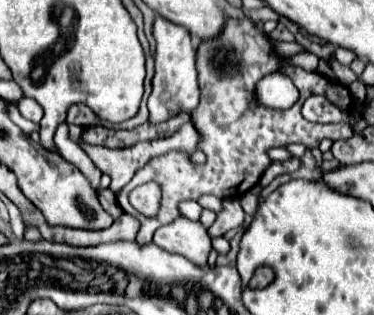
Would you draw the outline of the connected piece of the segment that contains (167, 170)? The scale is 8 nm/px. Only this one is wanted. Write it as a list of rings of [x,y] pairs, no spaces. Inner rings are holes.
[[[230,19],[226,21],[226,27],[222,35],[214,41],[204,41],[198,47],[196,55],[196,71],[198,71],[198,83],[200,83],[200,105],[196,111],[192,111],[192,123],[202,135],[200,149],[206,153],[208,161],[204,165],[192,165],[188,159],[188,153],[182,151],[170,151],[166,155],[150,159],[142,169],[138,169],[132,177],[132,181],[124,187],[124,191],[118,195],[118,203],[124,211],[136,213],[142,227],[138,231],[136,241],[138,243],[150,243],[152,235],[158,227],[172,223],[178,213],[178,203],[186,199],[198,199],[200,195],[212,193],[218,197],[234,197],[242,195],[248,189],[256,185],[264,169],[270,165],[270,157],[266,151],[270,147],[284,147],[288,143],[302,143],[306,149],[314,149],[320,145],[324,137],[346,139],[352,135],[352,127],[346,123],[310,123],[302,117],[300,109],[302,103],[310,95],[326,95],[328,101],[336,103],[338,107],[348,109],[352,105],[352,97],[346,85],[336,83],[334,79],[322,77],[320,73],[308,73],[300,67],[286,69],[286,73],[292,77],[294,85],[300,91],[300,101],[296,101],[286,111],[270,111],[266,107],[260,107],[254,103],[254,85],[260,77],[276,71],[280,67],[280,59],[274,57],[270,51],[270,43],[264,39],[264,35],[254,27],[254,23],[246,19]],[[158,181],[162,185],[162,203],[156,217],[144,217],[140,215],[128,201],[128,195],[134,187]]]

